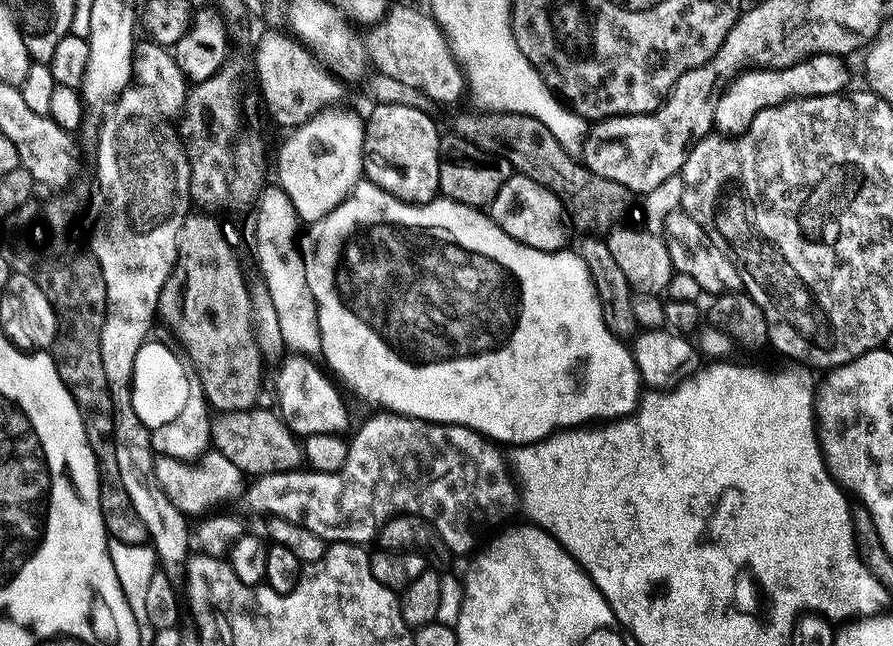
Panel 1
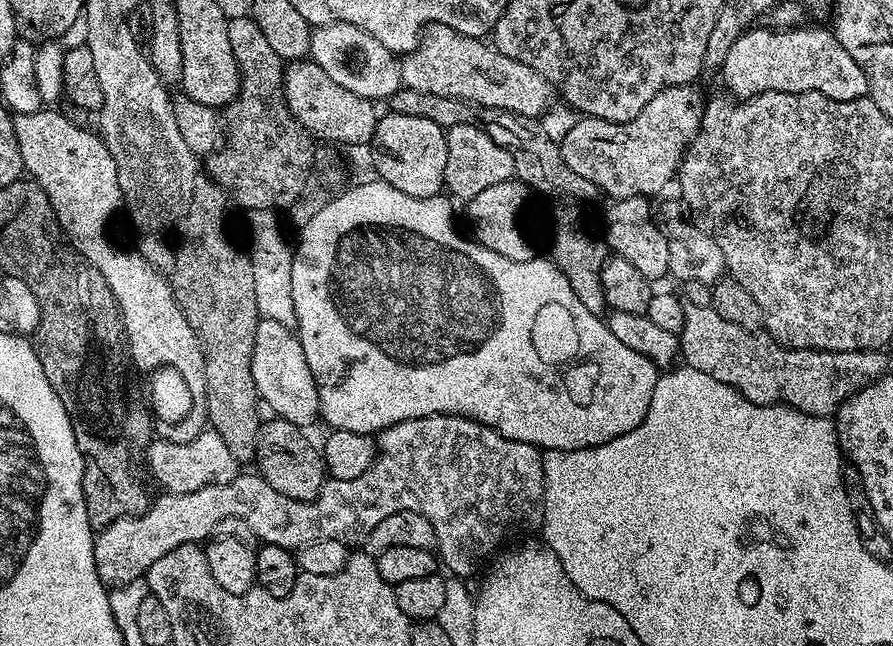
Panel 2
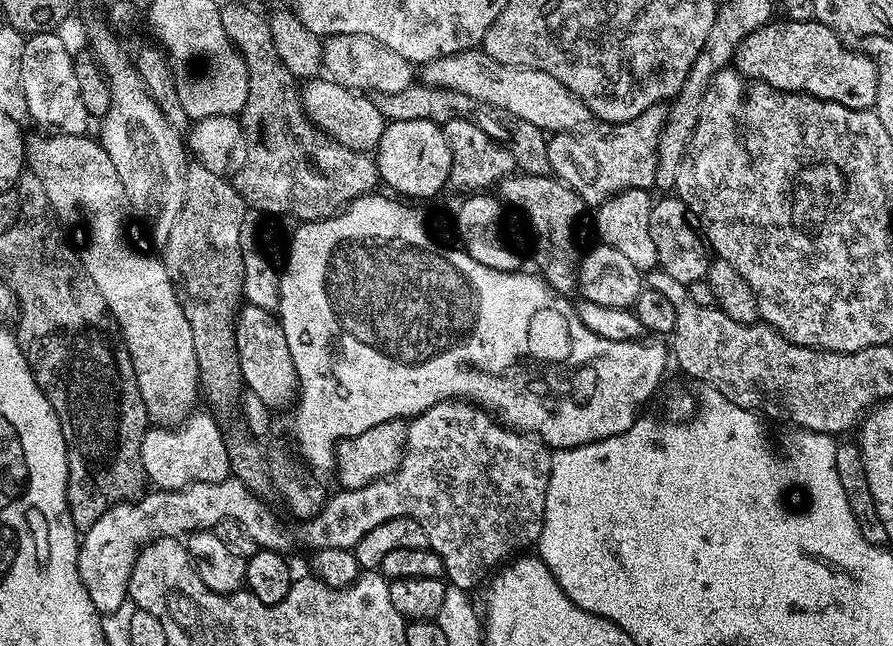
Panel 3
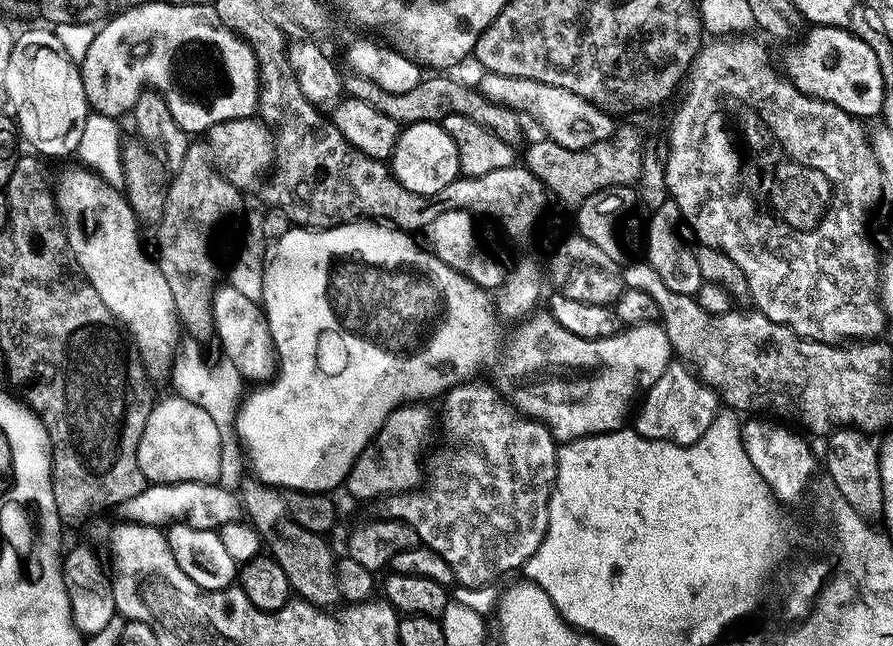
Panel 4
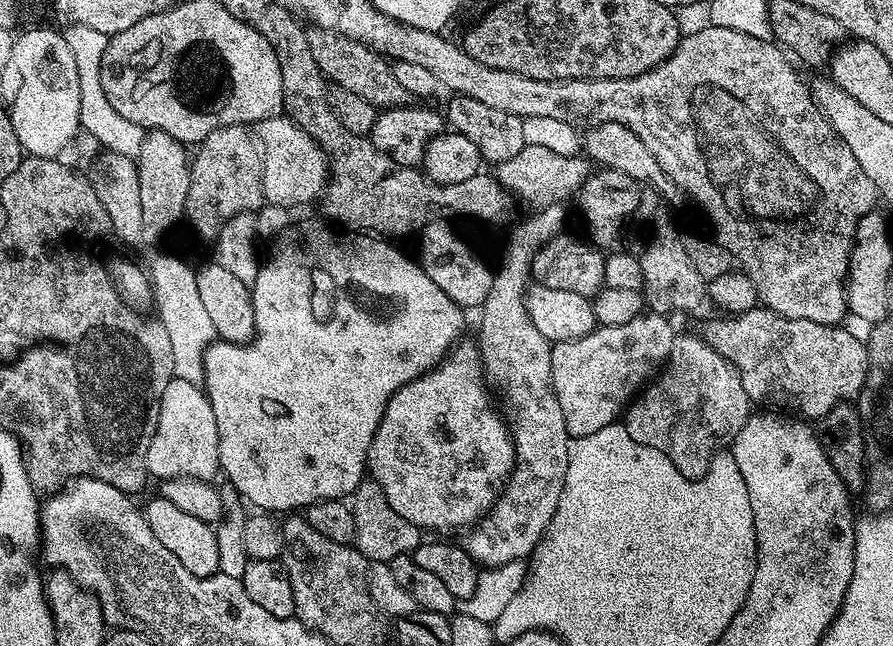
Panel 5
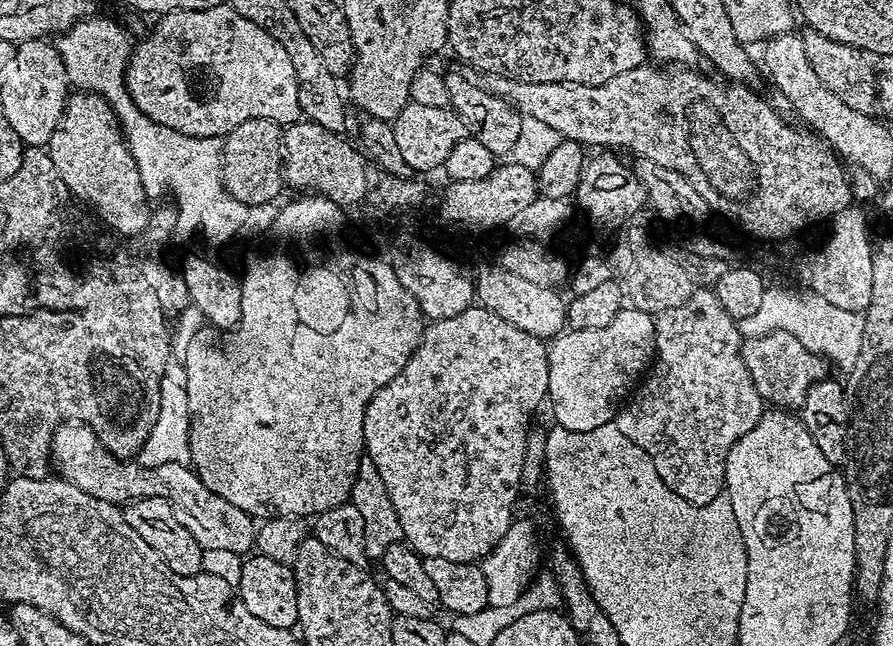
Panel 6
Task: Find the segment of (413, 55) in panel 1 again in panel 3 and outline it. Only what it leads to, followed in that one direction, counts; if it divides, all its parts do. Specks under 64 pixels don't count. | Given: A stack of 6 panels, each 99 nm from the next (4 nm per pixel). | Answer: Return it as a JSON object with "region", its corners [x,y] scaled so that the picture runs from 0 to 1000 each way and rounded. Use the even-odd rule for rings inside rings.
{"region":[[[540,77],[515,80],[511,87],[497,87],[494,93],[474,101],[473,111],[475,111],[474,128],[492,136],[513,139],[517,146],[526,146],[526,152],[531,152],[535,158],[548,161],[558,170],[567,170],[572,180],[589,183],[589,189],[598,189],[598,195],[602,195],[611,207],[649,207],[665,186],[662,170],[642,142],[634,139],[634,133],[629,133],[629,127],[625,127],[625,121],[619,121],[607,108],[567,102],[562,96],[553,96],[553,90],[549,90]]]}

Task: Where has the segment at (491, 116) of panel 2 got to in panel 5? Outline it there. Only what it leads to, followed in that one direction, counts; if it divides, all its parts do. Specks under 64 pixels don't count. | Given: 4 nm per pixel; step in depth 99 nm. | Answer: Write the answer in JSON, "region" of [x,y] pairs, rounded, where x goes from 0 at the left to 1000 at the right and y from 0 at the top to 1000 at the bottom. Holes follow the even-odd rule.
{"region":[[[345,43],[343,65],[347,71],[347,84],[352,84],[352,96],[356,96],[358,110],[368,125],[374,124],[382,138],[394,141],[410,153],[422,169],[451,167],[462,159],[459,139],[450,139],[450,127],[446,127],[442,110],[436,94],[417,74],[411,74],[405,65],[393,62],[377,50],[367,45]]]}

